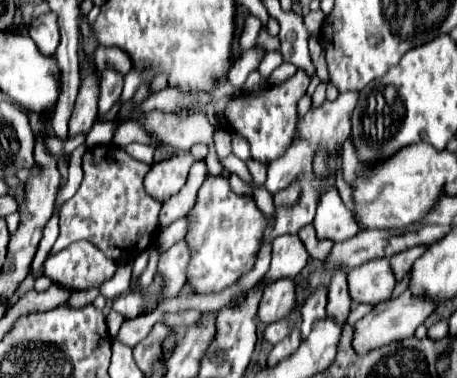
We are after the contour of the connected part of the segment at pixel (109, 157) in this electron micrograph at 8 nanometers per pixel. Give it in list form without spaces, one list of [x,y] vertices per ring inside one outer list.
[[[97,145],[83,155],[83,181],[79,191],[61,207],[59,237],[49,255],[59,253],[75,241],[89,241],[113,261],[133,261],[157,235],[157,215],[161,205],[143,189],[143,179],[151,165],[129,157],[113,145]]]

